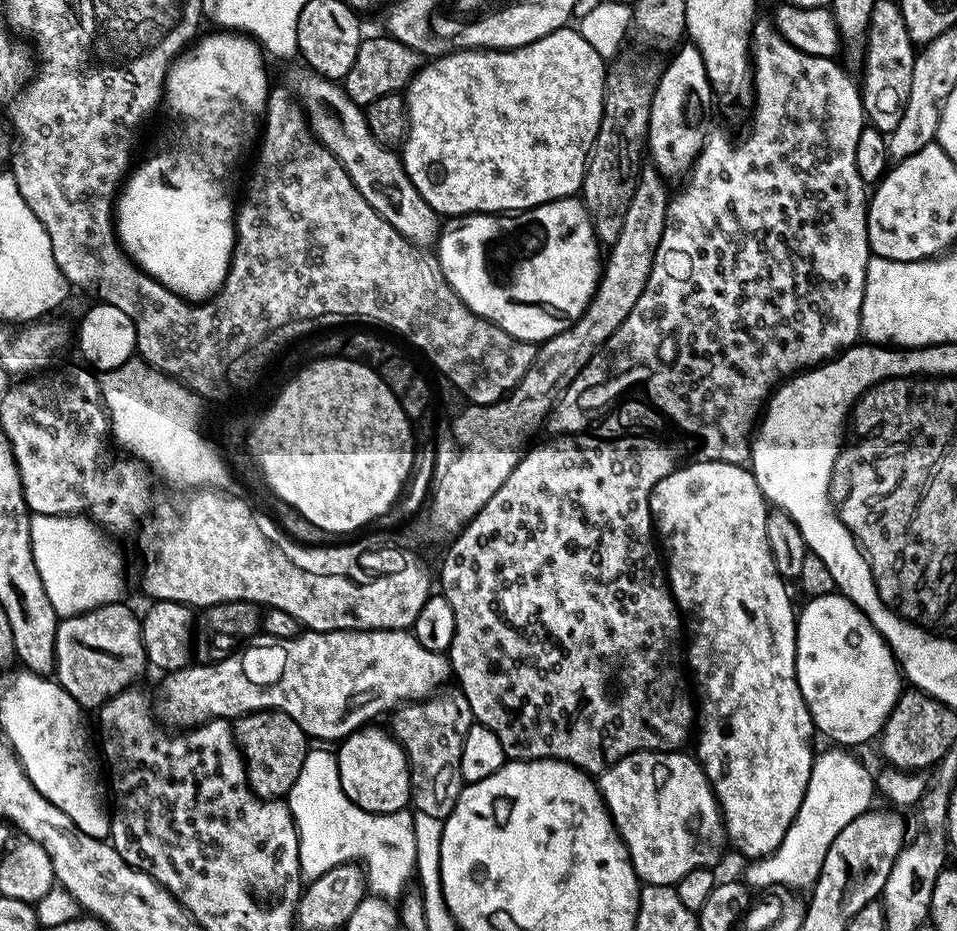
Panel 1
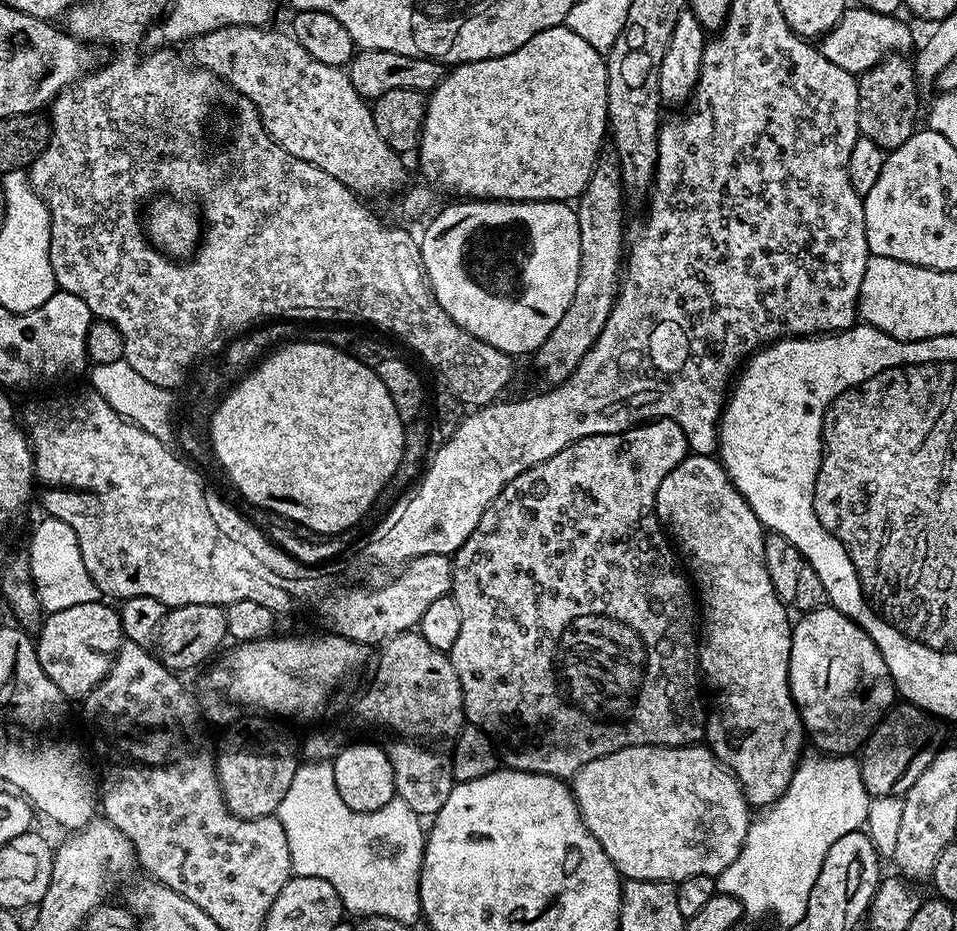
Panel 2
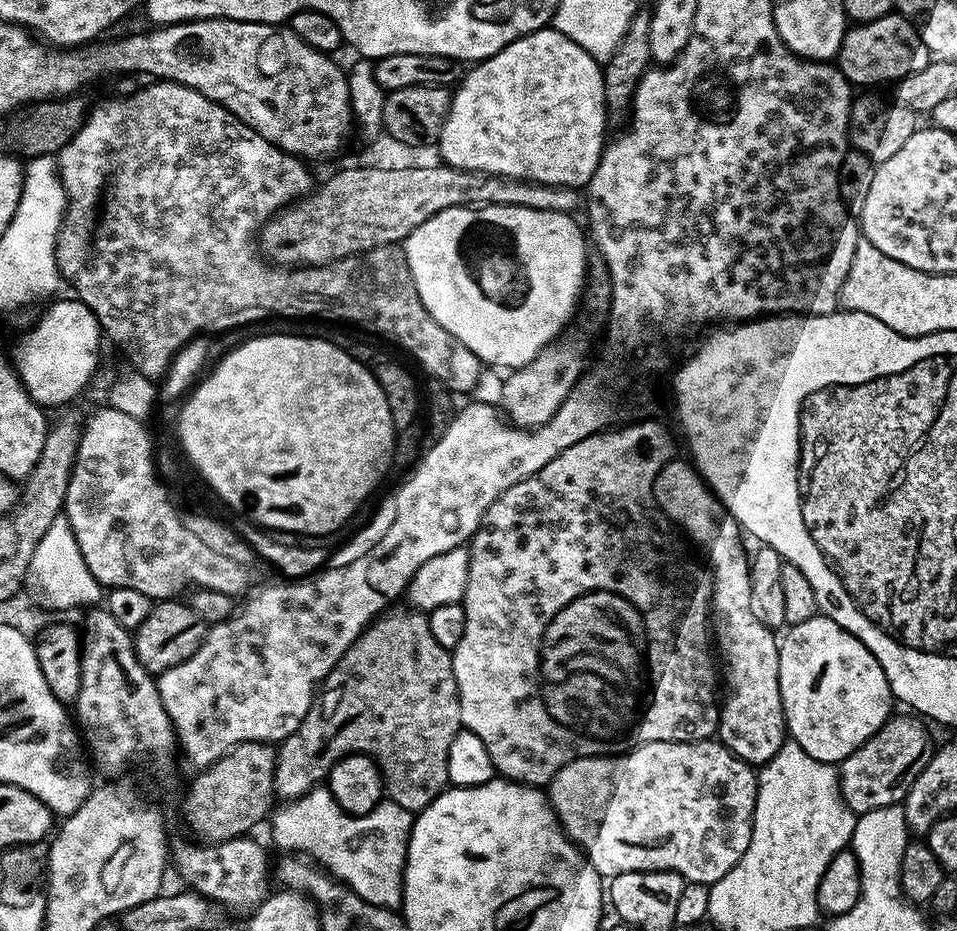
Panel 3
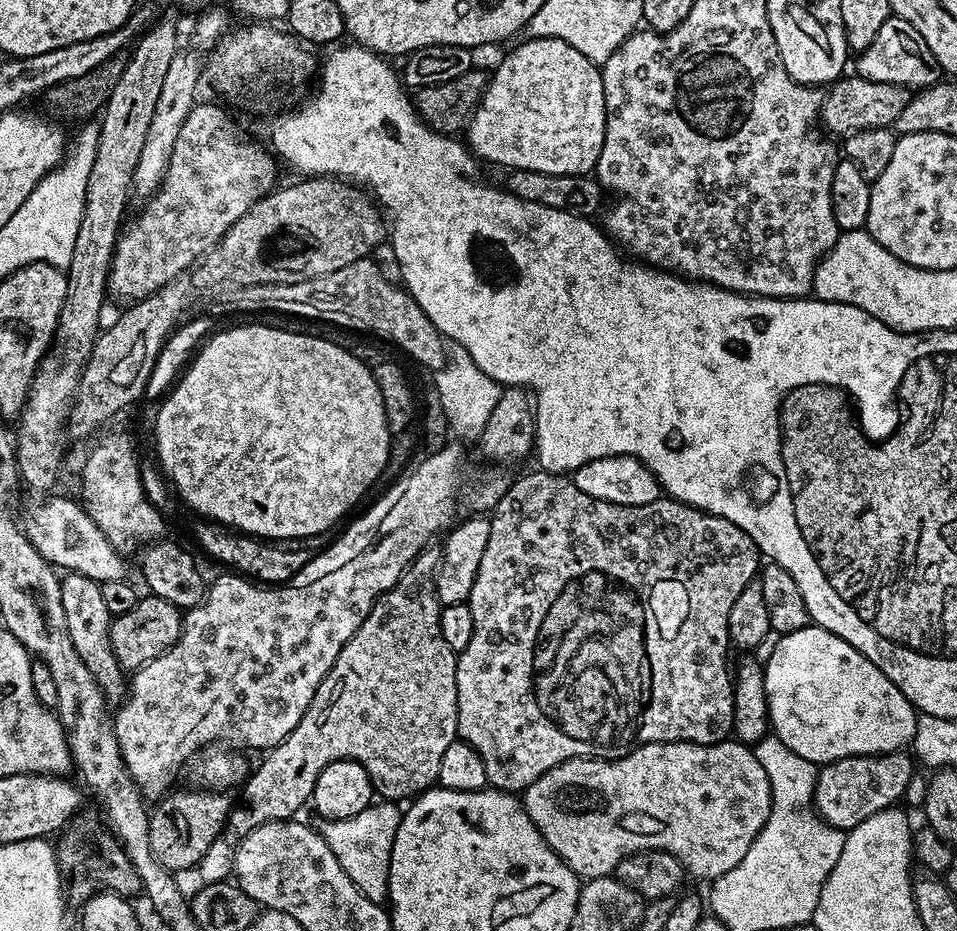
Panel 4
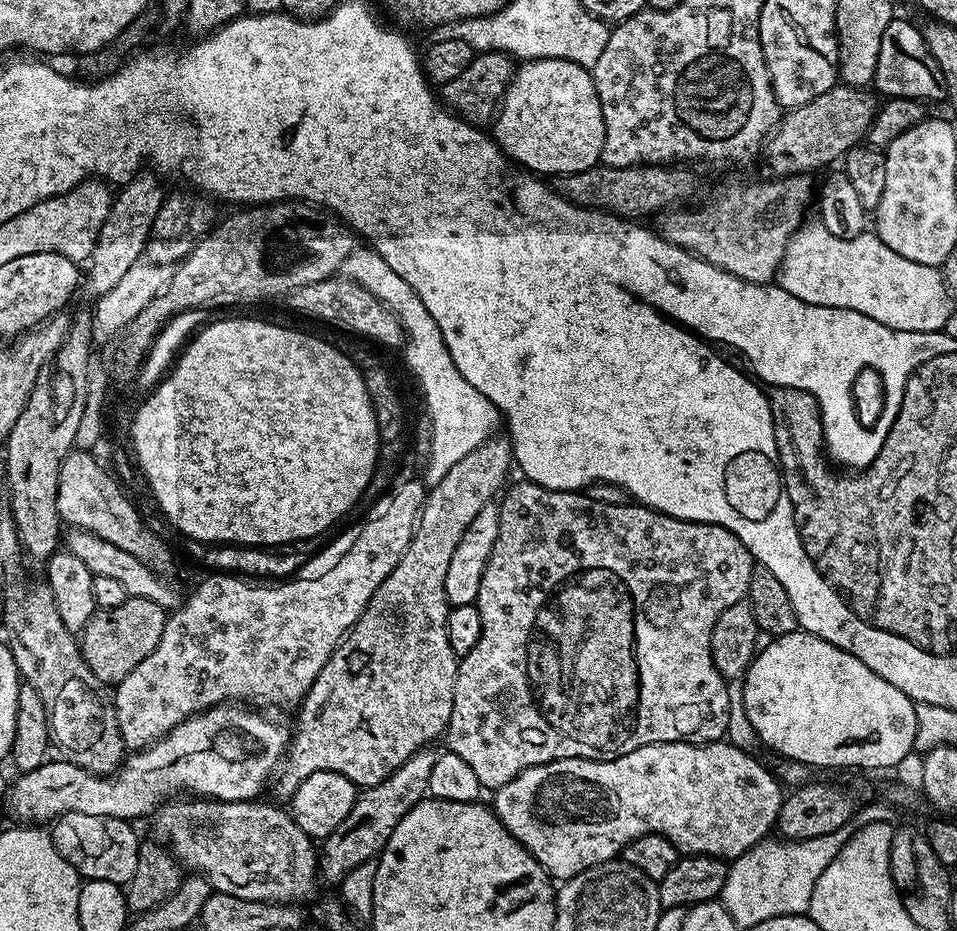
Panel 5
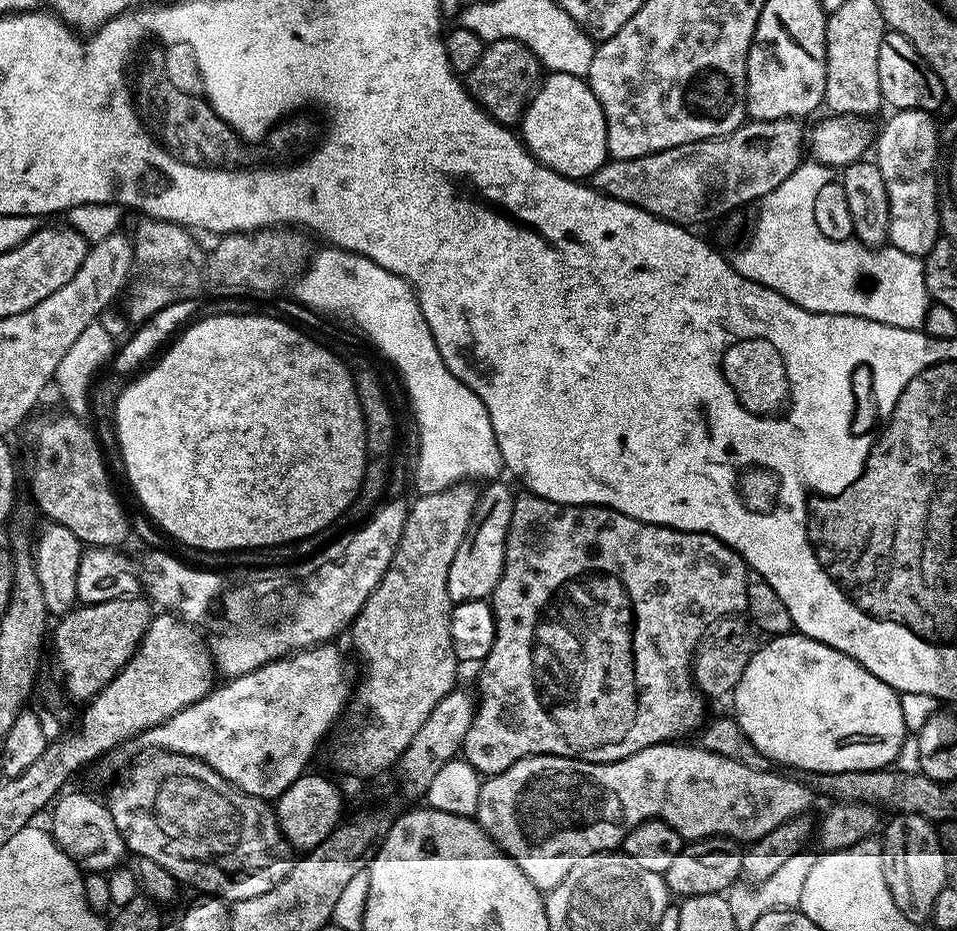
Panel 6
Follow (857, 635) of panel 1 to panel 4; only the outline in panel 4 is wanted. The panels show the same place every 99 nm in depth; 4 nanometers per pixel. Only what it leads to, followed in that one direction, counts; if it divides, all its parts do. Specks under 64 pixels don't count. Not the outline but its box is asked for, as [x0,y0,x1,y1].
[763,626,917,766]

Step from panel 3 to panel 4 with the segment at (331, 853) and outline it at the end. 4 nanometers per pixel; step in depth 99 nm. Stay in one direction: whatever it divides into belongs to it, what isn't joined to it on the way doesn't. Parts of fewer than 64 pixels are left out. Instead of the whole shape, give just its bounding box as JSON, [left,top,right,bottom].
[318,802,401,902]

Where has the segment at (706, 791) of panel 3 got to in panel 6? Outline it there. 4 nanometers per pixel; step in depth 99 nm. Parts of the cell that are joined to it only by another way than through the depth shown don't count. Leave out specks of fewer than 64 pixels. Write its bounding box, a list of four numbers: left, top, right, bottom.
[474,743,814,890]

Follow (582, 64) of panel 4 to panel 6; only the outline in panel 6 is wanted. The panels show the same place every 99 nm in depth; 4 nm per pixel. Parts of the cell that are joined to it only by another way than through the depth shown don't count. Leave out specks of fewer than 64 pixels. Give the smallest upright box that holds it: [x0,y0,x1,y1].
[518,71,609,181]

